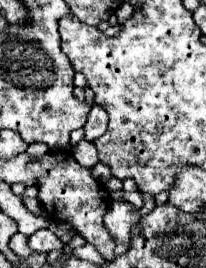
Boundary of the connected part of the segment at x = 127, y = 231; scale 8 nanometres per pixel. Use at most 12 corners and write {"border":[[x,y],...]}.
{"border":[[111,202],[105,226],[117,244],[131,242],[141,212],[129,202]]}

